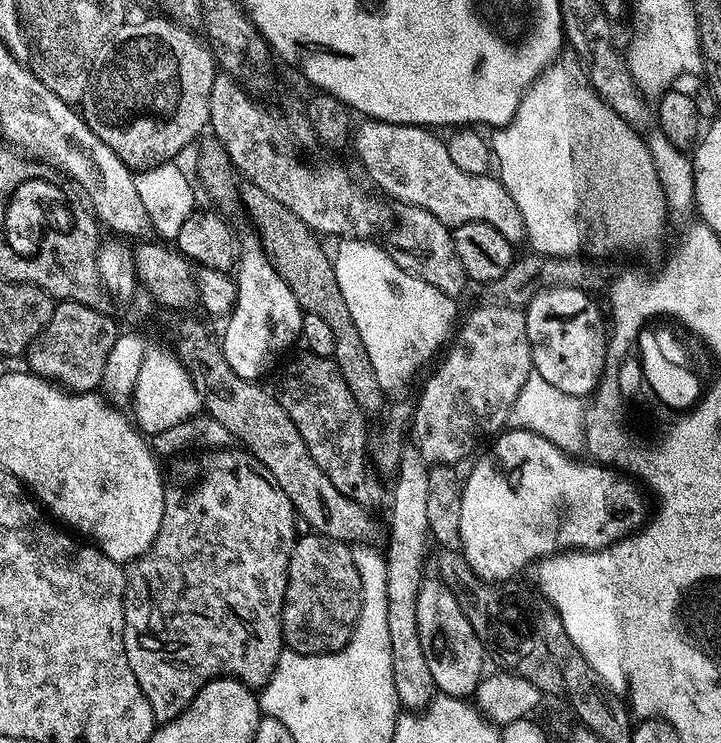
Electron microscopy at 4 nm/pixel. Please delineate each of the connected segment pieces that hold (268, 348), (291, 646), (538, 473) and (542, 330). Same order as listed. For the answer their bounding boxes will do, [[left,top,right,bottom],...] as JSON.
[[221,257,303,382],[280,534,362,656],[461,428,645,582],[524,287,609,398]]

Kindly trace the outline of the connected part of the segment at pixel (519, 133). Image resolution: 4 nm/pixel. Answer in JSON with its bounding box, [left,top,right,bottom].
[491,54,666,257]

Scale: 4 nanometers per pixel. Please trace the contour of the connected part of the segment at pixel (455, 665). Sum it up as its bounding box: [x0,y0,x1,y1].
[418,574,486,697]

